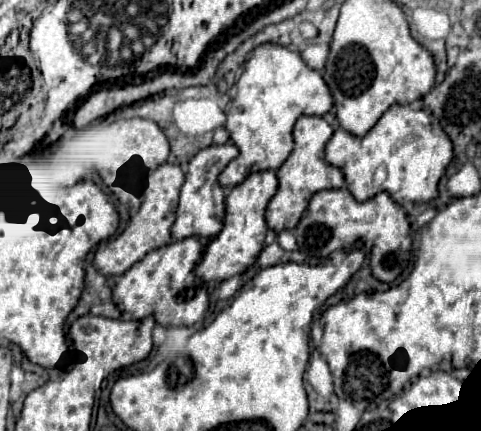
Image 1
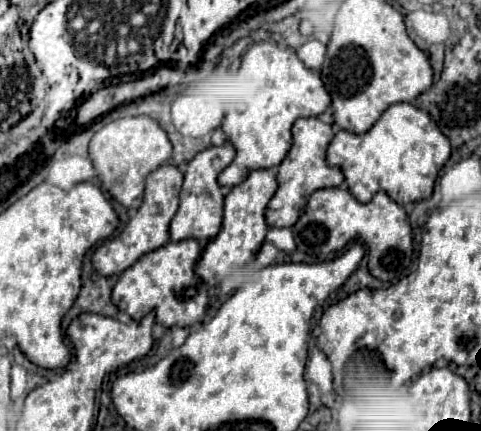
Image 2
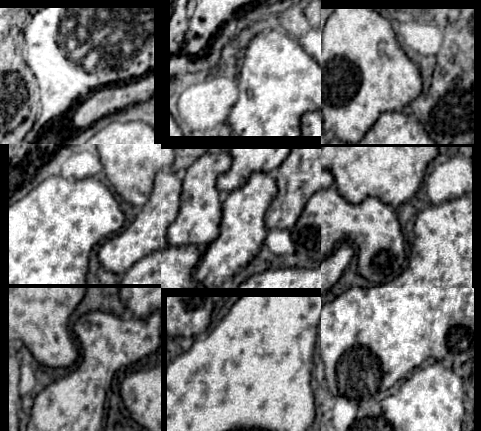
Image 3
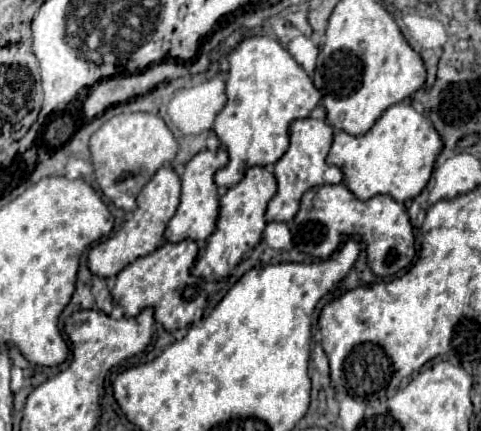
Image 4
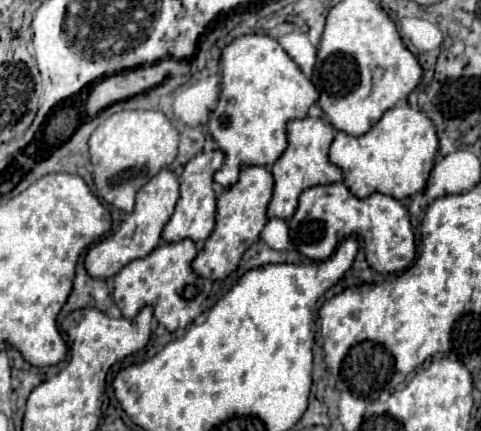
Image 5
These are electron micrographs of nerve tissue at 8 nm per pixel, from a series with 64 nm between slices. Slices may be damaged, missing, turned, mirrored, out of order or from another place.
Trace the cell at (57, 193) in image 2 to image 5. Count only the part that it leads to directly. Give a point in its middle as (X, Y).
(4, 278)

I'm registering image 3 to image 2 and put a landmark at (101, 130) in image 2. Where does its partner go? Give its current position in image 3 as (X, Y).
(94, 137)

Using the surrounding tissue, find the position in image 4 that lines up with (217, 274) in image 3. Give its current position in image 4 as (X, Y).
(217, 269)

